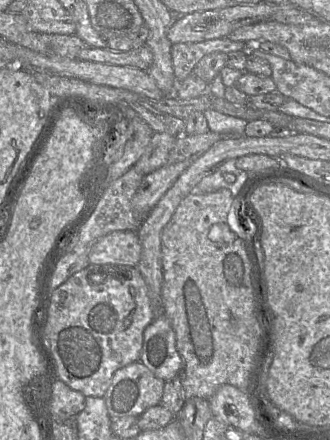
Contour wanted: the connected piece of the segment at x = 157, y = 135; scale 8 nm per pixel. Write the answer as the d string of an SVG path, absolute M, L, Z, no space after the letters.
M154 132L145 152L133 166L143 176L168 164L170 151L176 137L168 133Z

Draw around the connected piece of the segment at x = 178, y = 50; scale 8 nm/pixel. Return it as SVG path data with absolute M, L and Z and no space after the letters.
M229 37L205 40L200 42L175 43L171 48L171 58L175 77L184 80L192 72L197 63L207 54L214 52L231 53L246 51L247 44L231 40Z

